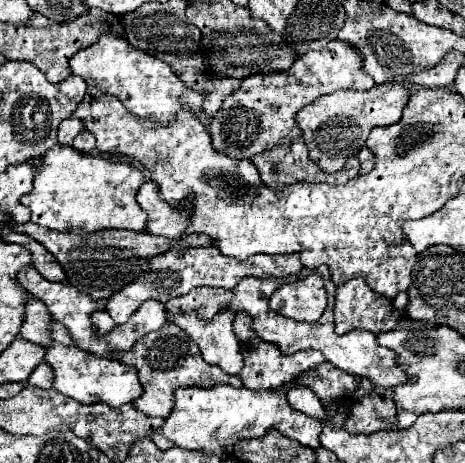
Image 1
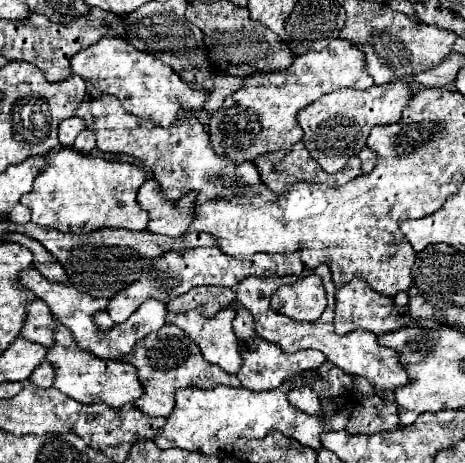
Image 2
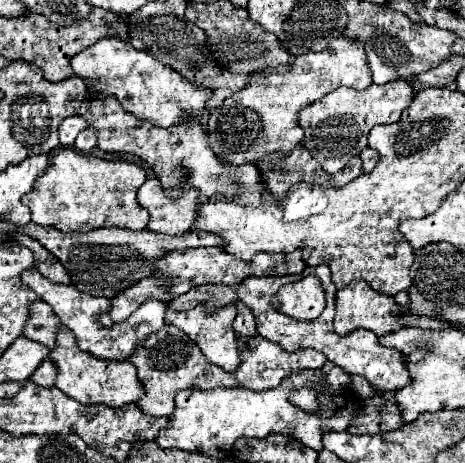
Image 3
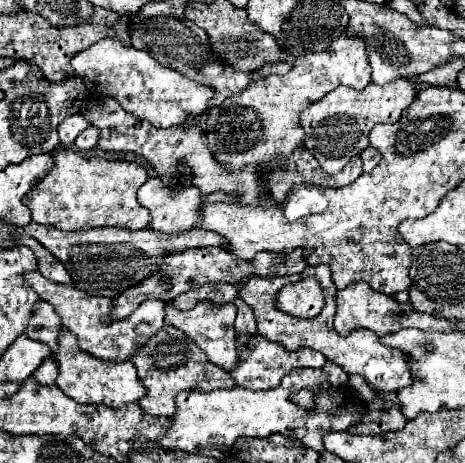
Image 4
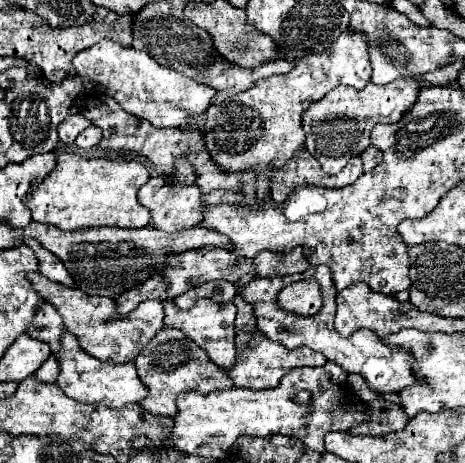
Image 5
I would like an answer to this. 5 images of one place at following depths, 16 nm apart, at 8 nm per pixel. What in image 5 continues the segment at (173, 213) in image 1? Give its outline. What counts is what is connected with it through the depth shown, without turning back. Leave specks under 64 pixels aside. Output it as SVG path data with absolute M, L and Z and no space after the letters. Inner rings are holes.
M178 156L174 160L174 170L164 174L164 176L156 176L150 178L140 190L138 190L138 200L142 206L150 208L152 212L152 220L150 224L164 230L164 232L174 232L180 228L190 228L196 226L202 220L202 212L208 206L218 206L218 204L230 204L230 206L244 206L246 196L242 192L228 192L228 190L212 190L210 194L204 194L200 190L200 186L196 184L196 170L194 166L188 162L188 158Z

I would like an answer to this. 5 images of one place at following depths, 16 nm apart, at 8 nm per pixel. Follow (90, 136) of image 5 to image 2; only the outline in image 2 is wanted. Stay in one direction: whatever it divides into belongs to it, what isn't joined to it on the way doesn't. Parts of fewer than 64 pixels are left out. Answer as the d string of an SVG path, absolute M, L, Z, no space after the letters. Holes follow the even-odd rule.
M88 128L84 132L80 132L74 140L74 148L80 152L90 152L96 146L96 136L94 132L88 132Z

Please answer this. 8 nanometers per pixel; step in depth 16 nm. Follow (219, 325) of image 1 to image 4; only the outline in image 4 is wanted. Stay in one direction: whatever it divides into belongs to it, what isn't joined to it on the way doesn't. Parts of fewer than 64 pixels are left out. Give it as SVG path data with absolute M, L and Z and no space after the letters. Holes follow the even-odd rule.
M200 300L192 310L178 310L172 308L172 302L166 304L166 318L164 324L174 326L182 330L188 338L192 338L204 352L206 356L226 372L230 372L236 366L236 330L234 330L234 318L236 318L236 306L232 302L224 306L216 306L210 300Z

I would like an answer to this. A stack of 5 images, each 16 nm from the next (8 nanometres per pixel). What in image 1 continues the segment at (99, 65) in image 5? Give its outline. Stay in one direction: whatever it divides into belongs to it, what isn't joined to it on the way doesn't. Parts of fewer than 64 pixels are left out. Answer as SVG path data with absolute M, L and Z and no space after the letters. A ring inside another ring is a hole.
M104 34L92 46L76 52L70 58L70 68L76 76L82 76L88 86L96 86L102 92L116 96L124 108L138 118L148 118L158 124L170 124L176 118L176 112L182 104L188 104L192 110L200 110L204 102L204 92L188 88L168 64L156 60L154 56L140 52L128 44L126 38Z

